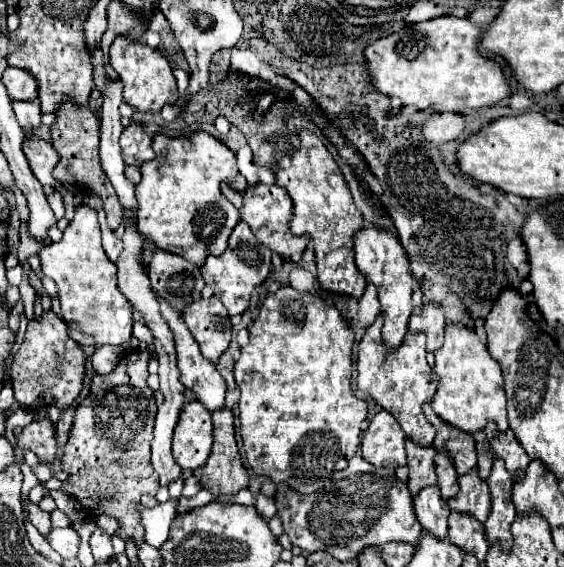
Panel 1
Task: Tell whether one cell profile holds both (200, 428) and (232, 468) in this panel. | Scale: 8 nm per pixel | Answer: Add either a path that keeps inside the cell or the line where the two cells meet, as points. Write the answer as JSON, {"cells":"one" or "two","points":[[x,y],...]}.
{"cells":"two","points":[[193,470],[198,469],[199,467],[201,467],[201,465],[204,465],[207,462],[209,455],[211,454],[211,449],[214,443],[211,412]]}

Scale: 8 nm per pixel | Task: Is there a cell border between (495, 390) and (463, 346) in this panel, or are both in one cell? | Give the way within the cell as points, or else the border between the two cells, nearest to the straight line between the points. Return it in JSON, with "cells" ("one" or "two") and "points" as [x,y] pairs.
{"cells":"one","points":[[488,388]]}

